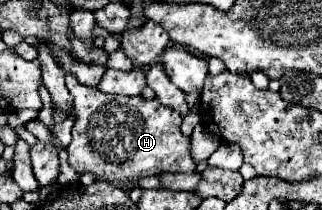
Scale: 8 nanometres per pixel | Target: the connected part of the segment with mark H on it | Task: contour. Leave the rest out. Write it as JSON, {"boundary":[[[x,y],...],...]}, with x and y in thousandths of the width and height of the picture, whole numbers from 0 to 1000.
{"boundary":[[[202,338],[202,395],[214,443],[227,452],[227,557],[233,557],[233,595],[227,595],[227,662],[208,690],[208,729],[214,729],[214,786],[239,814],[239,824],[283,824],[314,862],[332,871],[425,871],[444,843],[463,833],[488,833],[488,824],[599,824],[606,814],[606,776],[587,738],[593,719],[593,671],[587,652],[568,652],[562,633],[562,557],[488,490],[488,471],[457,481],[444,462],[394,462],[394,452],[339,452],[307,433],[301,414],[264,414],[239,386],[239,367],[214,338]]]}

